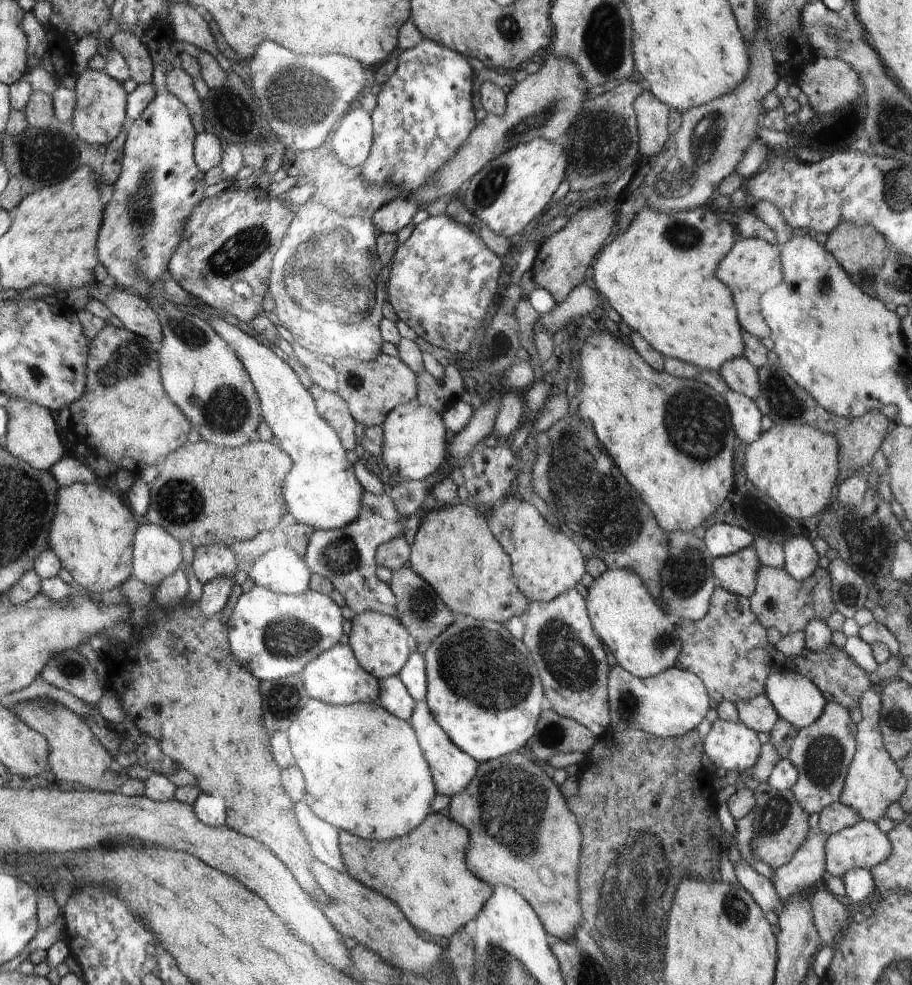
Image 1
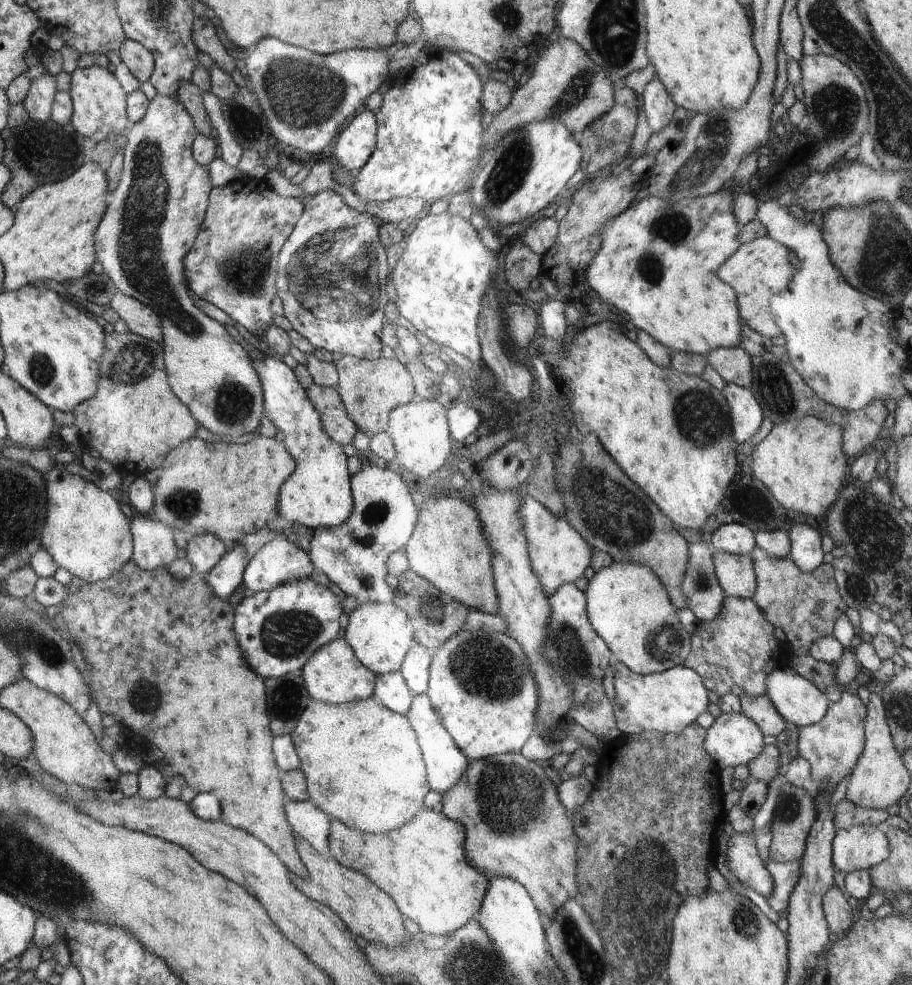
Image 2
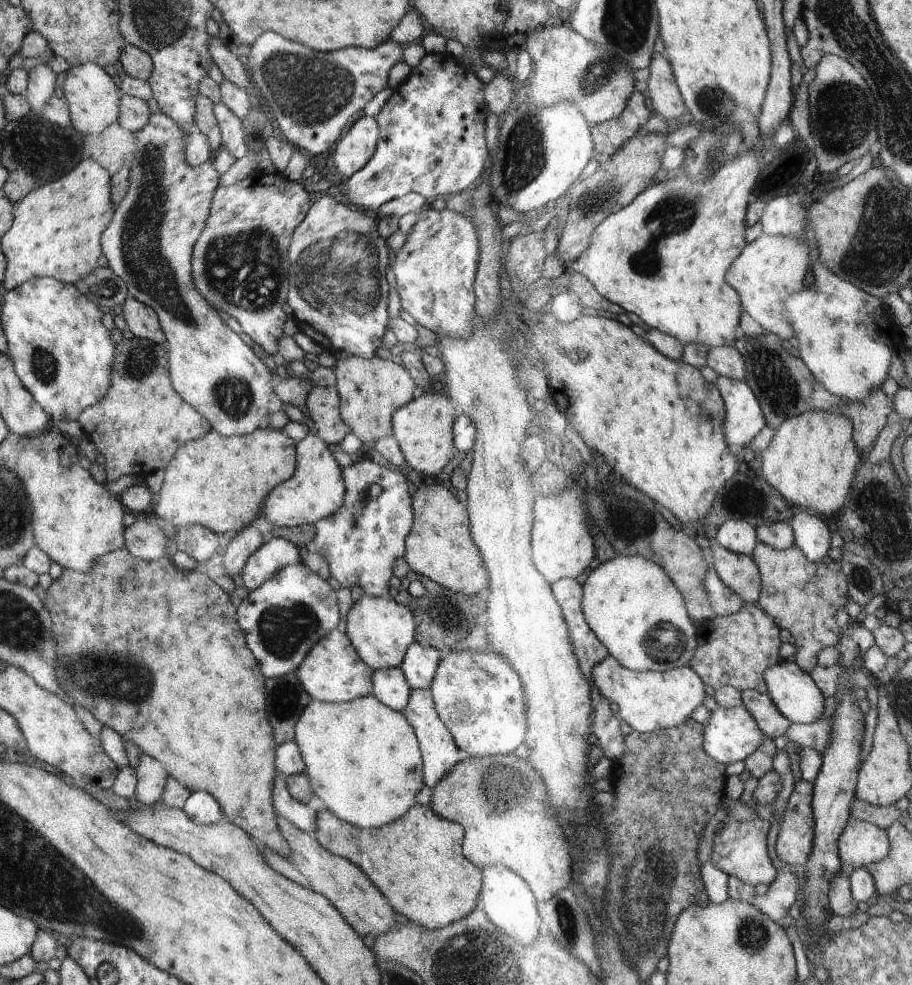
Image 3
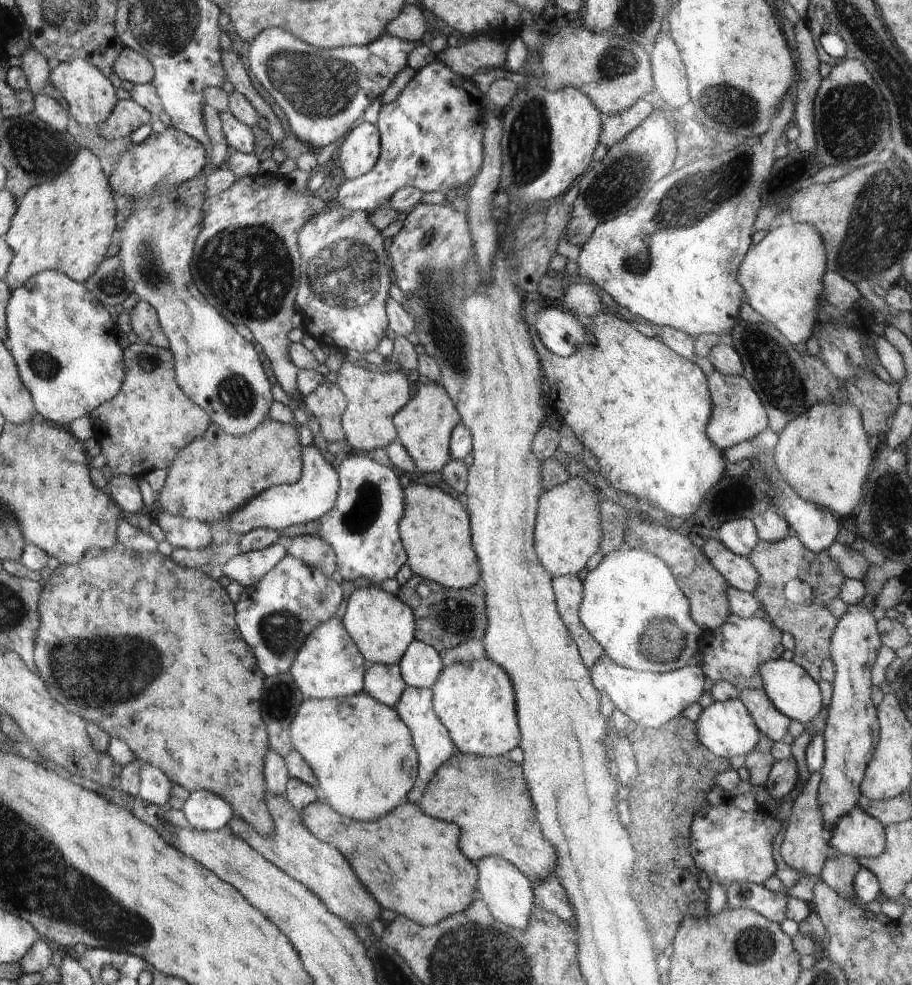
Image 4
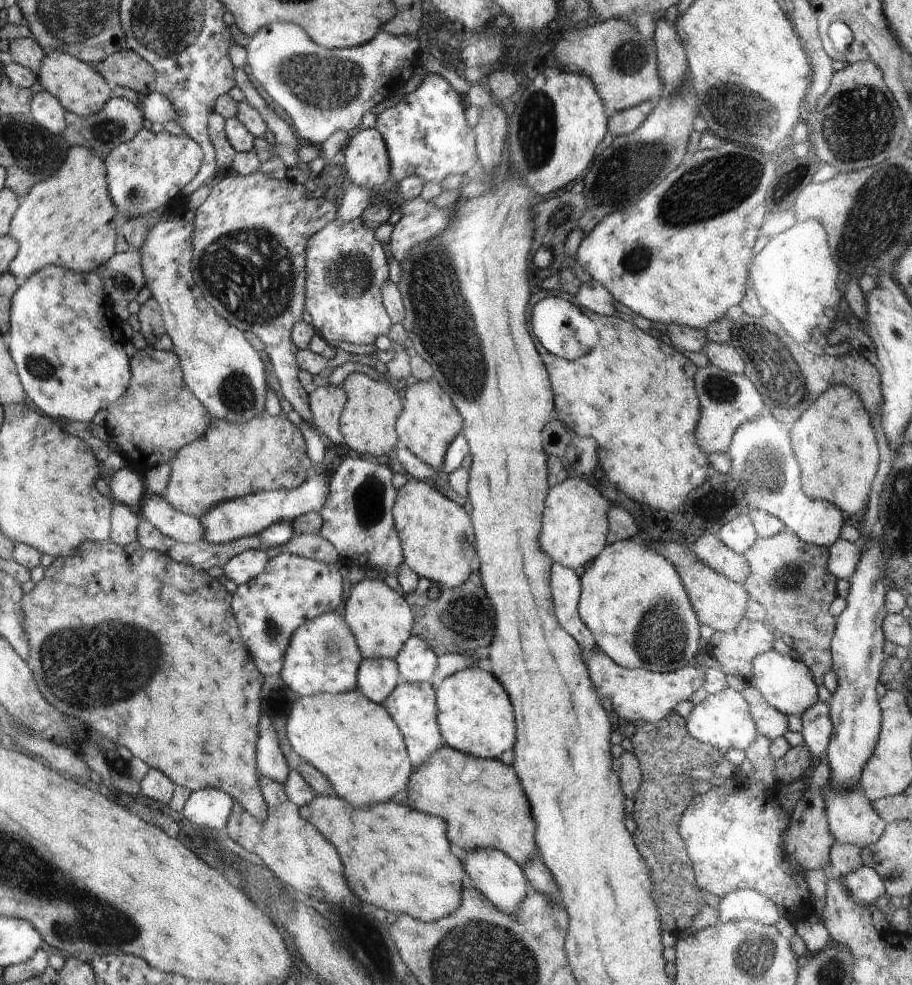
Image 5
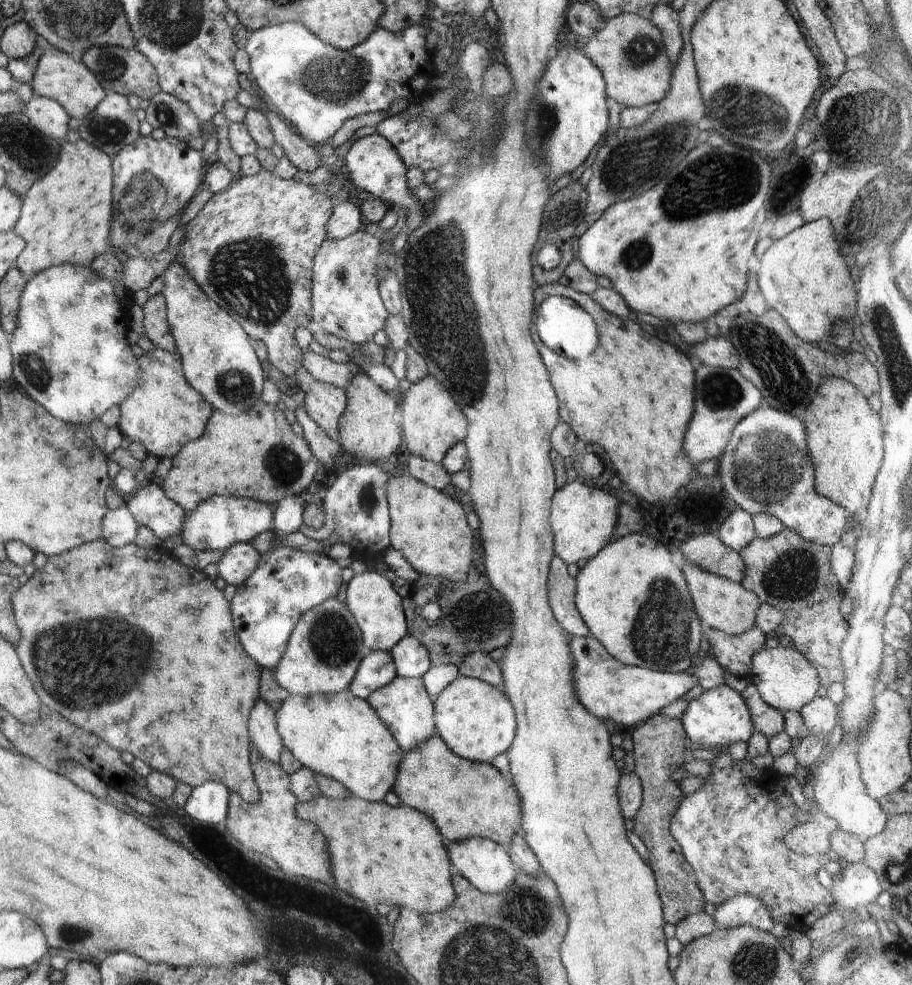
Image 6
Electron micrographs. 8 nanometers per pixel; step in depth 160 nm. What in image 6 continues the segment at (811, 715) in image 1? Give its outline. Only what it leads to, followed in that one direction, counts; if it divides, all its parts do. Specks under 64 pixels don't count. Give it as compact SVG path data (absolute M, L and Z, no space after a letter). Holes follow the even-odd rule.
M765 647L752 658L752 684L757 688L760 697L769 706L775 707L782 714L787 711L800 713L800 710L817 697L820 689L819 674L808 660L795 648Z

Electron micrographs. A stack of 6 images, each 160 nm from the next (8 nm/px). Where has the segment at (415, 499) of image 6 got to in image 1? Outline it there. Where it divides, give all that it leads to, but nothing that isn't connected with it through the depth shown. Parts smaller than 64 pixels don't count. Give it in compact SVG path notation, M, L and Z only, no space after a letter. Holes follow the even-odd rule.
M454 503L449 506L431 505L427 517L421 520L411 544L409 556L412 570L424 578L444 600L452 612L468 614L480 620L494 620L503 624L512 616L524 617L529 600L520 594L513 580L513 570L508 554L490 532L486 509L472 503ZM438 554L442 568L438 568ZM474 562L476 574L474 574ZM478 570L482 570L478 574ZM468 584L468 596L466 596Z

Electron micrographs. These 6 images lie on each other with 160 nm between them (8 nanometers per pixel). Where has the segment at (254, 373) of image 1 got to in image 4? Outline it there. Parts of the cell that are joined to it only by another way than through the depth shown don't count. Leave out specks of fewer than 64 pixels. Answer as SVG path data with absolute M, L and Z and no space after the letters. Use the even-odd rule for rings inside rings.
M318 442L314 446L306 446L304 448L304 477L299 483L290 485L277 485L276 488L271 487L268 491L260 494L258 497L250 500L244 508L236 510L234 514L230 514L230 518L224 520L228 528L232 532L238 532L238 534L244 535L248 532L255 531L256 528L264 528L268 530L284 531L288 527L296 527L300 524L306 524L311 521L318 521L324 515L335 508L338 502L338 476L336 470L326 462L326 458L316 450Z

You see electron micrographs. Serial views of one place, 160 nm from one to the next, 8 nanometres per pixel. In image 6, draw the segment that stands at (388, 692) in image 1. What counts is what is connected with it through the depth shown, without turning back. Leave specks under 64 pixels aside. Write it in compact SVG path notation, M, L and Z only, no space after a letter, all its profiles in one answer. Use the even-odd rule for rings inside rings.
M371 651L358 667L349 692L367 701L376 691L387 687L397 676L397 671L389 652Z

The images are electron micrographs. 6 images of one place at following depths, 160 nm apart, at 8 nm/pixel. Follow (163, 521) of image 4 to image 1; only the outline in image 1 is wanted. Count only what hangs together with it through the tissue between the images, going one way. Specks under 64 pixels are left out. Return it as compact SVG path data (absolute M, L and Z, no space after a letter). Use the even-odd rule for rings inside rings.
M224 543L195 547L194 551L191 569L203 585L236 572L236 556Z

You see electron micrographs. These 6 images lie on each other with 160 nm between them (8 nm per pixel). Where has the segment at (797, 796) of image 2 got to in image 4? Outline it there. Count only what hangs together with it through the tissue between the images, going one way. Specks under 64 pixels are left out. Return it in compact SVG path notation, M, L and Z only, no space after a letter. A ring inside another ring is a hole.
M820 771L812 773L812 776L802 788L802 792L798 794L798 798L793 800L794 804L792 805L788 828L786 828L786 836L784 836L784 842L780 846L780 853L784 862L792 869L804 872L811 877L819 877L826 860L828 860L828 856L834 851L828 844L817 800L820 780Z

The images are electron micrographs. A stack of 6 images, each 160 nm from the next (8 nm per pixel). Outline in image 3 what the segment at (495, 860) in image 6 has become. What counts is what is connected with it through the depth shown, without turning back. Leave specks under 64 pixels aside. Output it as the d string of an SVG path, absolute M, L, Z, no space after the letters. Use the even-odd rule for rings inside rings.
M501 865L484 868L484 882L478 906L482 908L482 912L486 912L485 916L490 918L490 922L500 928L508 938L519 940L519 943L526 947L536 944L540 930L543 929L537 901L528 884L508 868Z

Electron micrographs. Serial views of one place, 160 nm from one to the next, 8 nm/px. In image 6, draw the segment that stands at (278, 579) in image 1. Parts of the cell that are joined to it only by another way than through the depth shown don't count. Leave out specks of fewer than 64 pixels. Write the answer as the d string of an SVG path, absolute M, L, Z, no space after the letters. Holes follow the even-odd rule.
M238 543L224 551L222 560L217 564L218 578L235 587L241 586L255 573L261 560L260 552L255 550L251 543Z

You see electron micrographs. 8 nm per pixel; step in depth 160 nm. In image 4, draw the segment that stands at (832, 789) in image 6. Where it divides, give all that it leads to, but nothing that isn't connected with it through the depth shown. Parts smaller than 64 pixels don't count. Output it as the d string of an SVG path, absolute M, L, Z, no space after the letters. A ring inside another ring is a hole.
M856 807L848 816L840 816L827 839L834 851L857 860L880 856L886 848L885 827Z

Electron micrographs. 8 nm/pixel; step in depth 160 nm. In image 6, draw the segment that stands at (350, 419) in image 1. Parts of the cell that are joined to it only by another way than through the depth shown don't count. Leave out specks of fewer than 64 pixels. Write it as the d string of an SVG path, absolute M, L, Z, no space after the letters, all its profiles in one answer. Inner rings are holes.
M314 379L304 400L307 414L331 440L340 442L339 422L346 409L346 394L342 388Z

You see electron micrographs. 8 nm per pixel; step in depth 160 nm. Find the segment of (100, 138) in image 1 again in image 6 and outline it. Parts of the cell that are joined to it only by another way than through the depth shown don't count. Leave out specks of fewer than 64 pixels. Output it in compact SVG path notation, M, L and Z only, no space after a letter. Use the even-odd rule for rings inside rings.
M51 47L41 51L31 86L35 96L56 100L66 110L69 117L78 120L91 115L107 96L107 90L103 88L102 82L84 65L82 60L76 61L66 52Z

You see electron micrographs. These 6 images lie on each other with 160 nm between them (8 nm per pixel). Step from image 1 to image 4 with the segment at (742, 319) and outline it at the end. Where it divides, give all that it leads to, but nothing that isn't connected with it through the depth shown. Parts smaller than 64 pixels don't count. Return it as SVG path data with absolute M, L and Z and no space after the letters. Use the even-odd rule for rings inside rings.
M794 223L788 224L788 226L778 226L770 230L770 232L746 254L746 258L744 258L742 266L740 266L740 276L736 274L736 278L740 280L740 286L742 290L746 292L746 298L748 298L748 302L750 302L750 306L752 306L760 316L764 316L772 326L776 326L776 328L788 338L790 344L798 344L798 342L804 342L806 338L812 336L812 326L816 324L816 316L818 316L820 302L822 302L822 278L824 278L824 274L826 274L826 252L820 234L818 234L818 232L814 230L814 226L810 226L810 224Z

